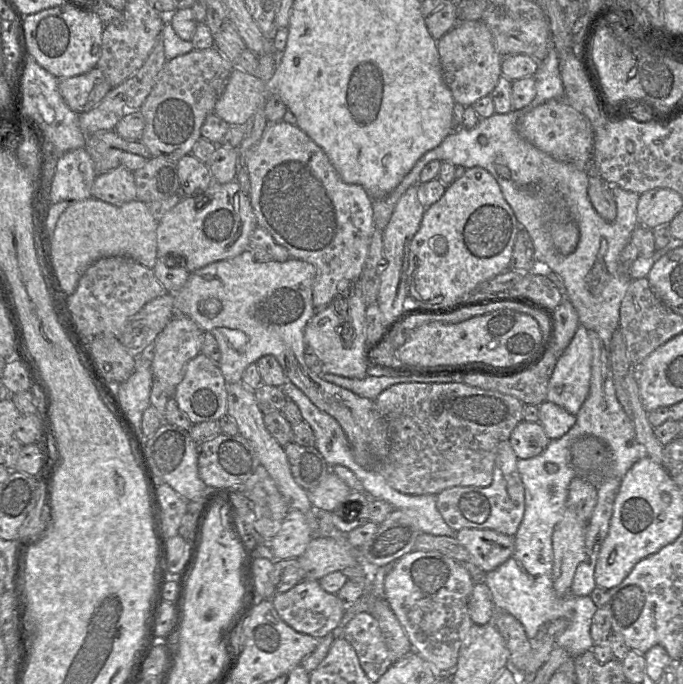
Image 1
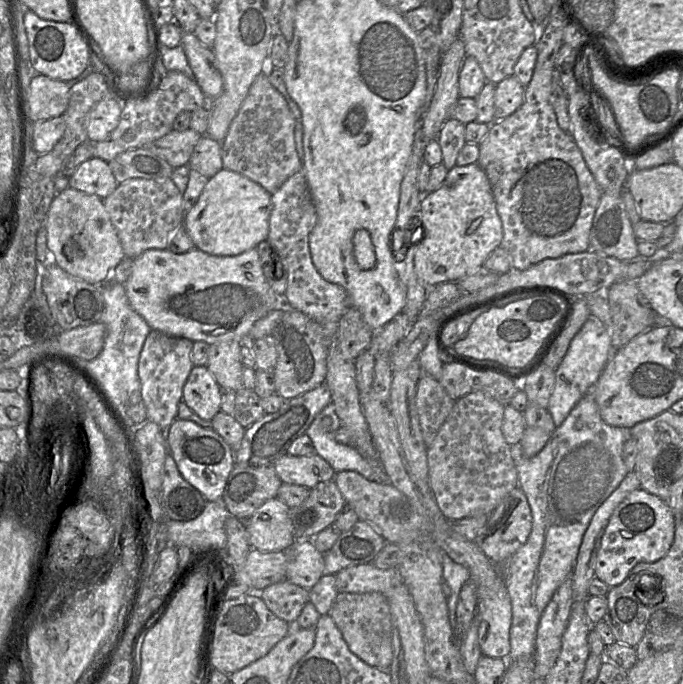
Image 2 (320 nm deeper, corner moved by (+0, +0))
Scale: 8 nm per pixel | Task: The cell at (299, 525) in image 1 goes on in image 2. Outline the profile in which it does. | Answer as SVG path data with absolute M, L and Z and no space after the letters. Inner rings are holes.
M277 497L262 504L245 520L245 525L252 549L262 552L286 551L296 541L289 507Z

